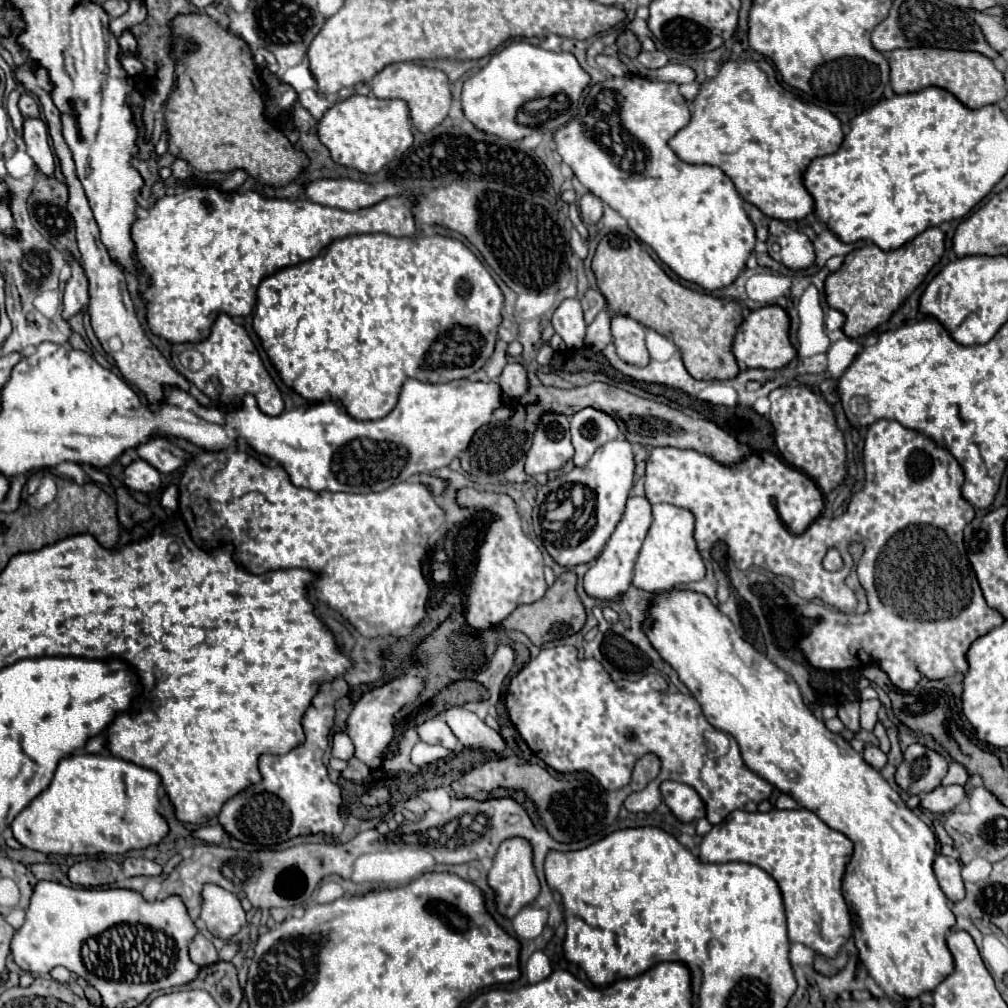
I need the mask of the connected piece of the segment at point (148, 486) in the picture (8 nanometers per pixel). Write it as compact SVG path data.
M137 459L133 461L129 467L125 467L125 485L133 491L141 491L141 493L149 493L161 487L161 475L155 467L151 467L147 461Z

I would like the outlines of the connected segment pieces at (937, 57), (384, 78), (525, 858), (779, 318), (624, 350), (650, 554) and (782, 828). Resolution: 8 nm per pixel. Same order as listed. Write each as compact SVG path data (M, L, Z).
M913 47L913 49L895 49L889 55L891 67L891 87L897 95L915 93L925 87L941 87L955 95L965 107L979 109L985 105L999 103L1007 89L1003 81L1003 73L997 71L991 59L973 51L947 51L933 47Z
M395 63L385 67L371 79L371 91L379 99L403 99L409 105L411 125L423 133L437 127L447 117L451 105L451 89L447 75L439 69L421 67L415 63Z
M507 839L507 841L503 841L497 855L495 855L495 859L493 859L493 867L489 871L487 883L493 889L495 907L503 917L513 919L525 905L531 905L535 901L537 893L539 893L539 881L537 881L537 875L533 871L531 845L525 839Z
M765 305L761 309L751 311L743 323L737 327L733 339L733 355L739 363L749 369L781 369L791 359L795 359L797 351L789 343L789 317L779 305Z
M615 315L611 319L613 343L617 355L627 363L639 363L645 367L649 363L649 351L645 347L645 327L627 315Z
M653 505L653 523L647 531L643 547L635 563L633 585L647 593L667 591L681 583L699 581L705 577L705 565L693 539L693 515L673 505Z
M737 809L699 843L699 861L741 861L767 871L783 893L789 941L801 943L829 959L835 959L851 937L851 915L841 893L841 877L851 853L853 843L843 833L827 827L809 809L771 809L767 813Z

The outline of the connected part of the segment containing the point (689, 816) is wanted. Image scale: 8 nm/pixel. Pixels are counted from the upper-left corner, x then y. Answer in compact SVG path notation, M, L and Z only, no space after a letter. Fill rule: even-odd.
M663 781L661 795L667 807L681 823L699 821L705 817L705 803L701 801L693 787L679 781Z

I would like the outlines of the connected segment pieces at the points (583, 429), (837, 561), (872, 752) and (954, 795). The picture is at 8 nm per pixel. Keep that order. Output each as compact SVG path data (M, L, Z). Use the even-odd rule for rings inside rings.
M581 409L571 417L571 443L575 447L575 467L585 467L597 447L611 439L619 439L621 431L615 421L597 409Z
M829 549L829 551L827 551L827 555L825 555L825 559L823 559L823 567L825 567L827 571L839 571L839 569L843 567L843 559L841 559L841 555L839 555L837 549Z
M865 745L865 751L863 751L863 759L877 771L881 771L885 765L887 765L887 755L875 747L875 745Z
M949 785L949 787L937 787L935 791L923 795L921 807L931 813L949 813L953 811L965 797L965 789L961 785Z

